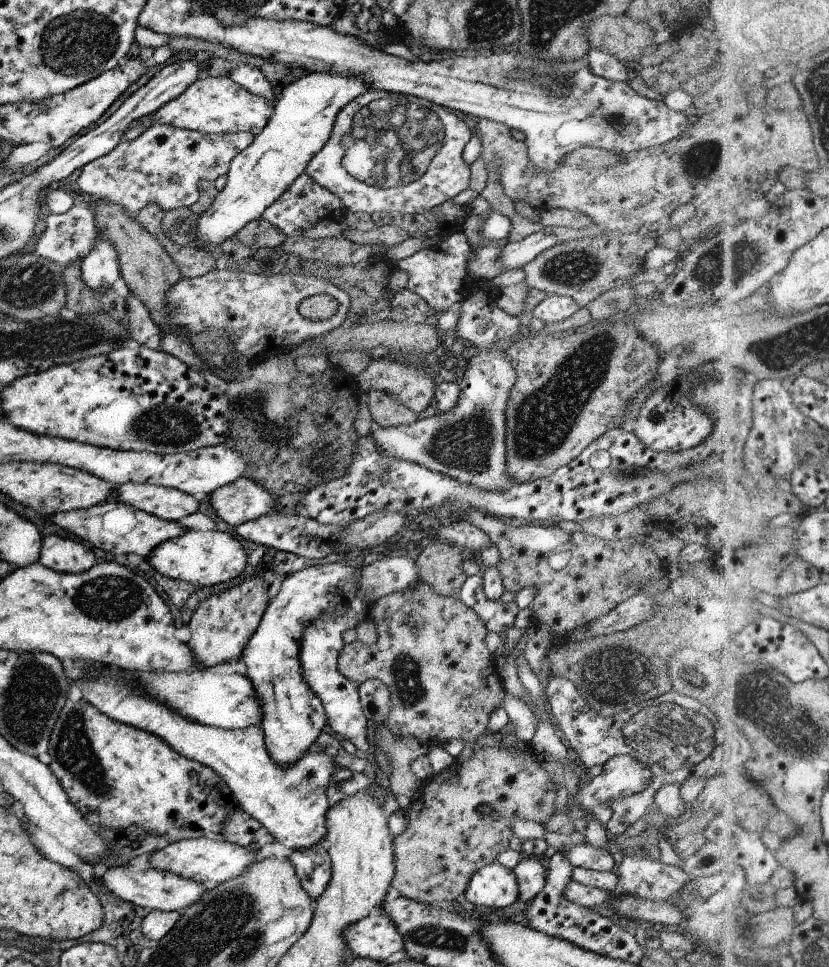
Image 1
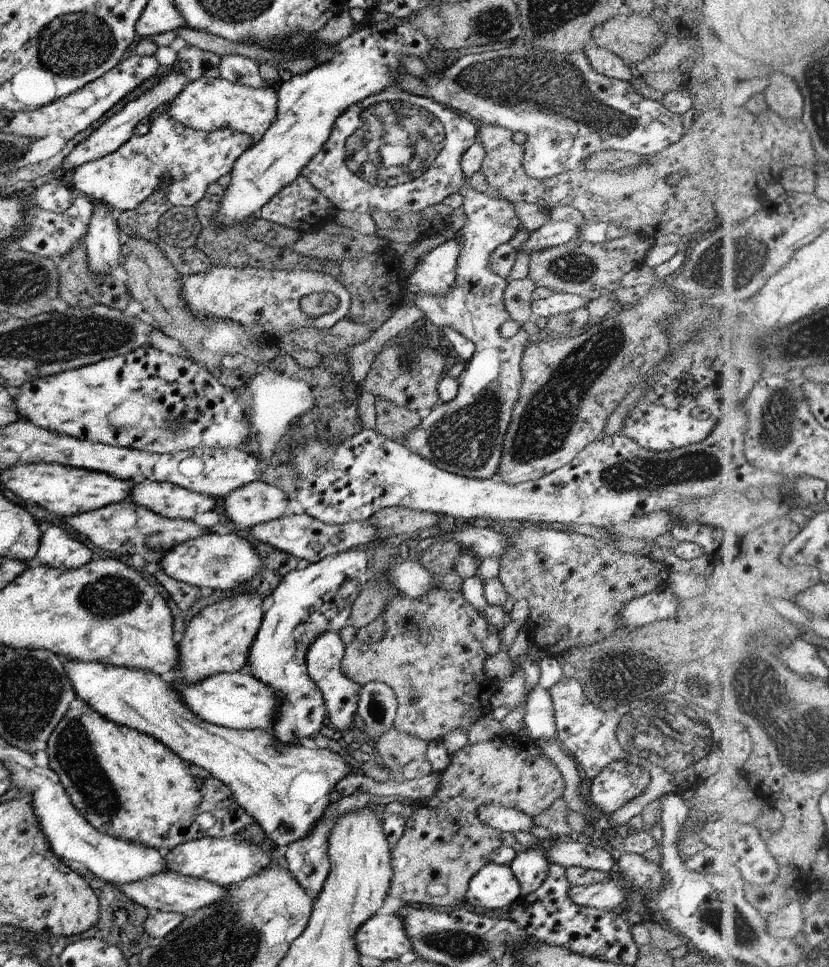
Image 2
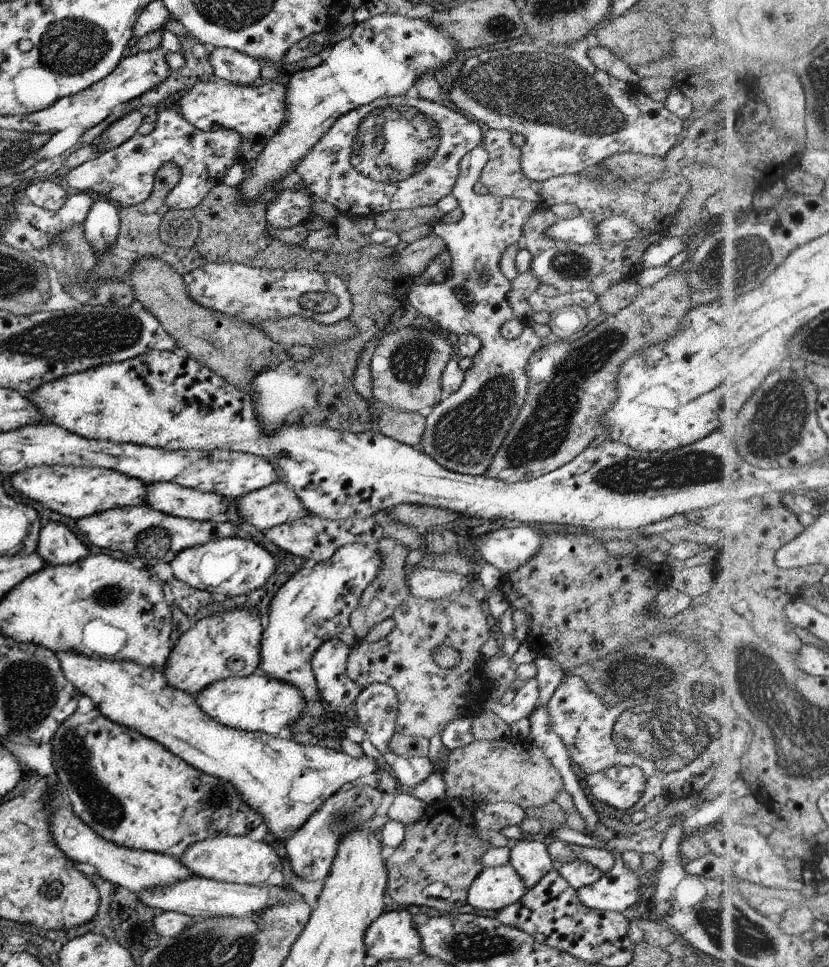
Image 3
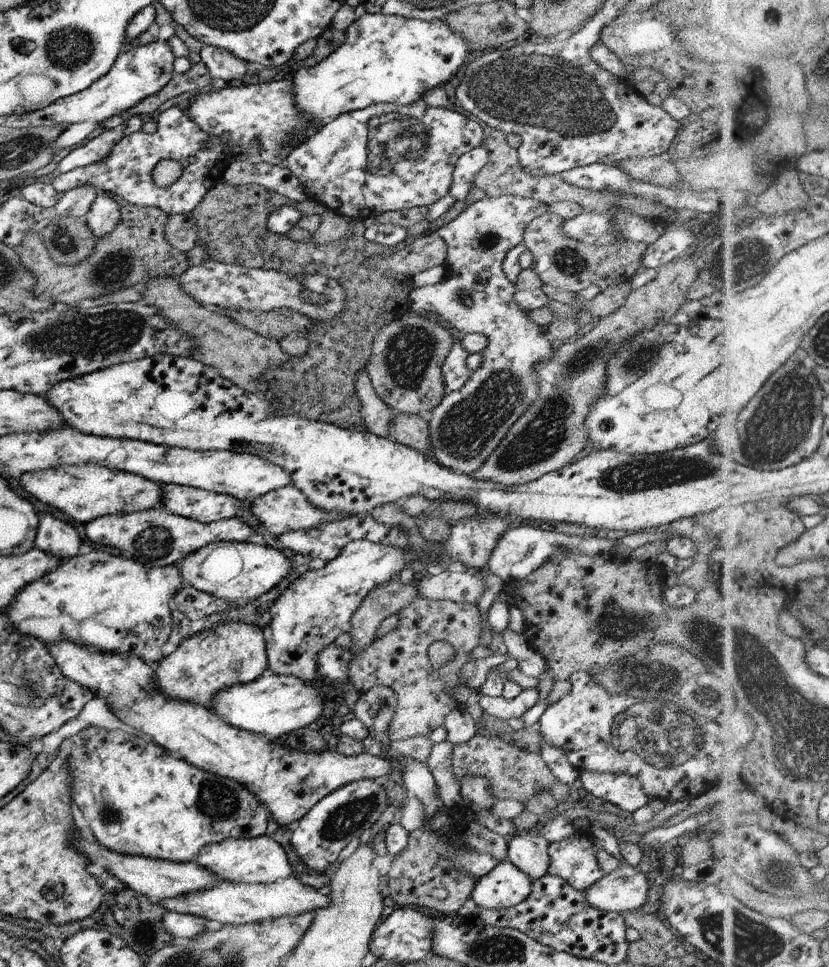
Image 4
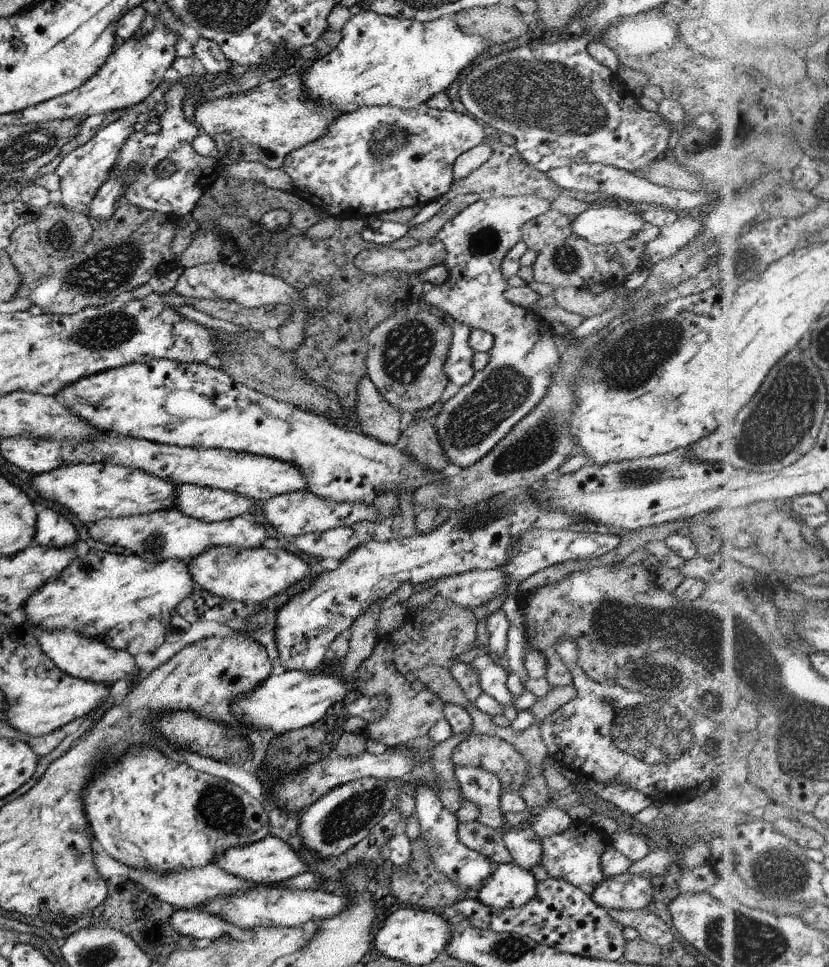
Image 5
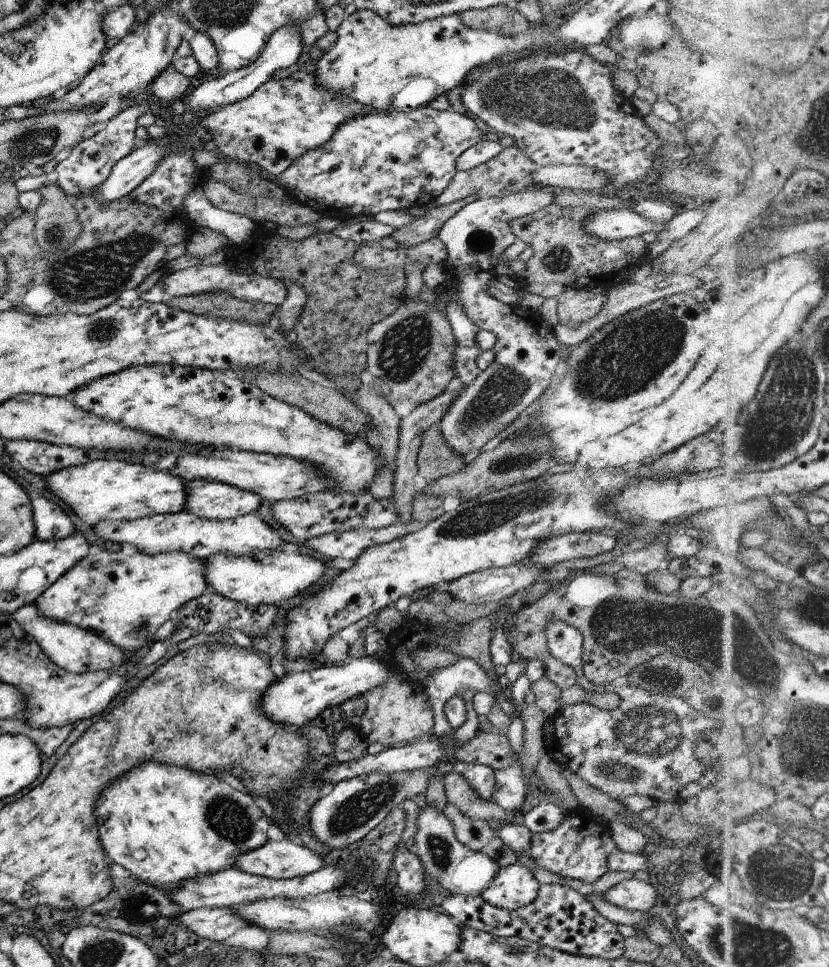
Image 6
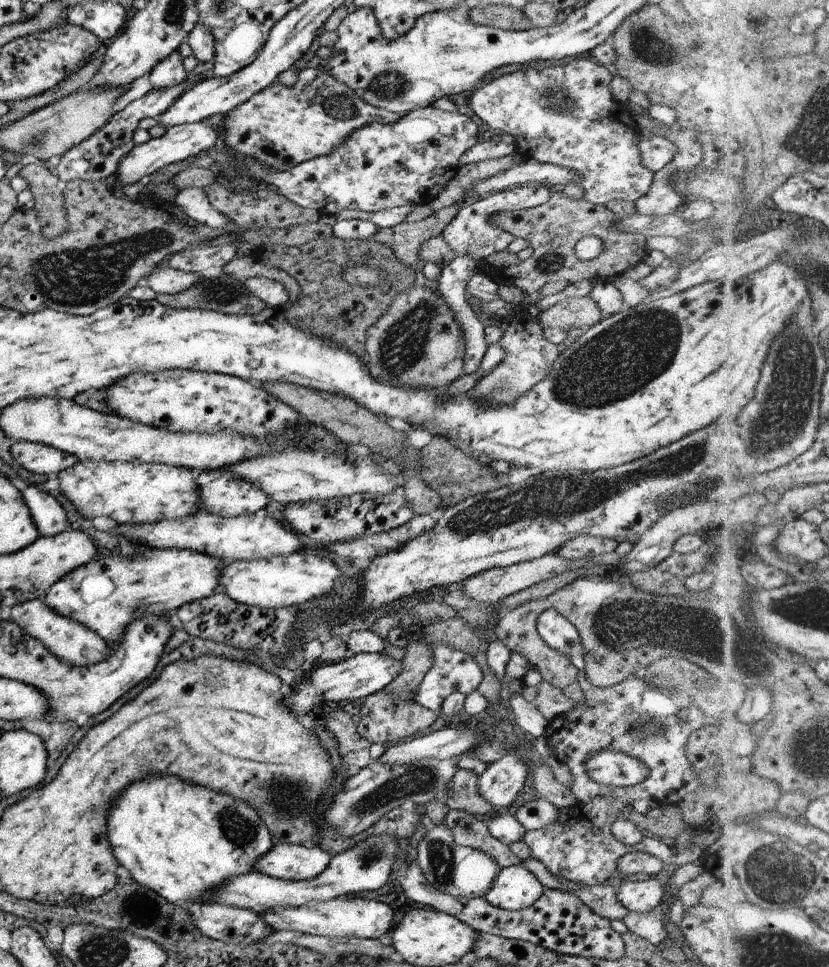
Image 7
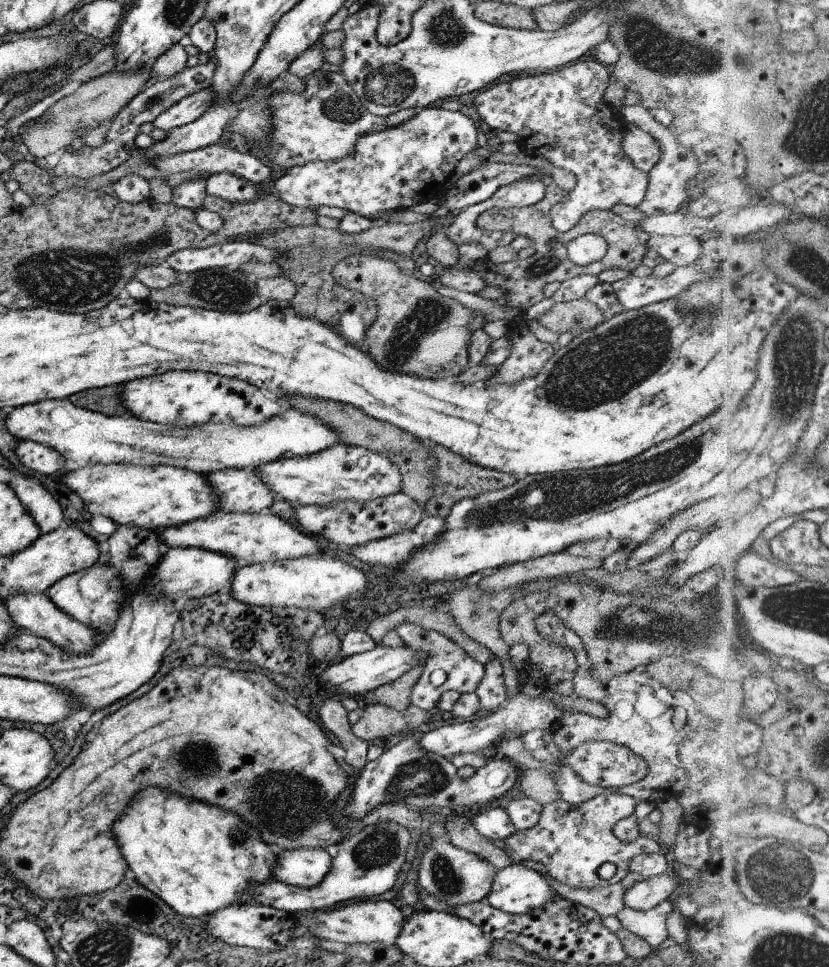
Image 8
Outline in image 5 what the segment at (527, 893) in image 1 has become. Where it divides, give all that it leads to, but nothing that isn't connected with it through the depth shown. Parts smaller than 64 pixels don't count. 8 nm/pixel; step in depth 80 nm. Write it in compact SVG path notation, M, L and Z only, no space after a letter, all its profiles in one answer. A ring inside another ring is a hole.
M518 826L502 830L502 841L509 852L512 862L530 871L532 866L540 865L542 844L540 838L529 826Z

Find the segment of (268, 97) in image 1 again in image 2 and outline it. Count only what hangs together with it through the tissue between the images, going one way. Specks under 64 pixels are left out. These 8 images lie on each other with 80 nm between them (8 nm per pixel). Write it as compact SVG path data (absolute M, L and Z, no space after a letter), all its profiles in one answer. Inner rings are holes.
M227 55L221 57L218 69L221 78L256 89L261 87L262 81L257 68L253 59L241 55Z

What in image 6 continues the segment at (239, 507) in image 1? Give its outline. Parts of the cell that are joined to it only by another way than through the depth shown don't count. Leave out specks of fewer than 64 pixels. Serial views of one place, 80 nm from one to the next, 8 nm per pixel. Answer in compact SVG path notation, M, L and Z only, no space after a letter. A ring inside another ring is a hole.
M321 491L291 500L278 500L271 504L269 514L275 518L275 522L281 524L288 538L298 544L330 532L340 533L359 527L380 529L395 524L397 520L392 500L375 500L369 491L362 495Z

